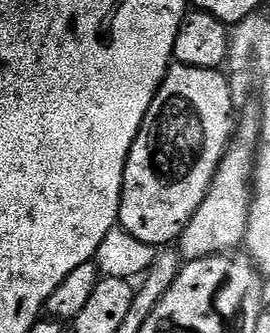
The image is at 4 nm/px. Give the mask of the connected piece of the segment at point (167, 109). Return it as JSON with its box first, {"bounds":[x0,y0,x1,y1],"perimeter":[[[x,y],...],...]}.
{"bounds":[119,64,235,248],"perimeter":[[[180,64],[170,65],[168,72],[165,73],[165,79],[161,81],[161,86],[157,89],[155,100],[151,100],[151,108],[147,108],[147,116],[139,128],[139,136],[135,140],[135,144],[127,156],[125,175],[123,176],[121,207],[119,208],[119,226],[122,229],[126,230],[126,232],[135,239],[142,241],[143,244],[156,248],[168,247],[170,244],[176,243],[178,239],[180,239],[181,234],[187,228],[187,224],[195,216],[195,212],[199,212],[199,204],[203,204],[203,200],[211,188],[211,180],[215,176],[215,172],[219,168],[223,156],[229,151],[229,143],[233,141],[233,135],[235,133],[233,109],[235,109],[235,103],[233,101],[233,93],[229,87],[229,79],[221,70],[191,68],[190,66],[182,66]]]}

